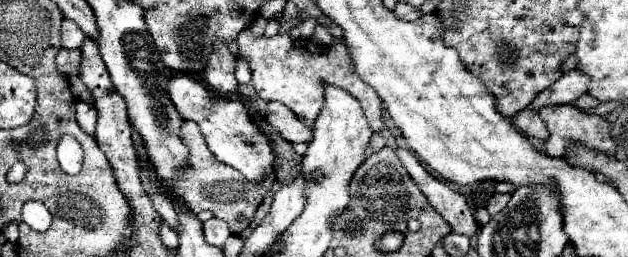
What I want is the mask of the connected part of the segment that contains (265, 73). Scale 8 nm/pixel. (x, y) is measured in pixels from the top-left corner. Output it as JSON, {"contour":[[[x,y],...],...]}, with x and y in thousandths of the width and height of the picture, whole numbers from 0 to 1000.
{"contour":[[[387,117],[377,148],[381,171],[381,210],[396,233],[400,272],[403,272],[403,311],[400,327],[406,335],[409,366],[416,389],[435,389],[454,405],[479,475],[486,475],[492,498],[498,498],[505,451],[511,444],[518,412],[518,335],[537,335],[553,350],[562,381],[575,397],[578,444],[588,475],[588,498],[594,514],[610,514],[613,475],[607,444],[607,389],[597,374],[597,350],[578,327],[565,296],[565,272],[559,265],[559,226],[553,218],[553,195],[540,179],[508,179],[495,156],[467,156],[457,132],[441,132],[435,148],[403,148],[400,117]]]}

